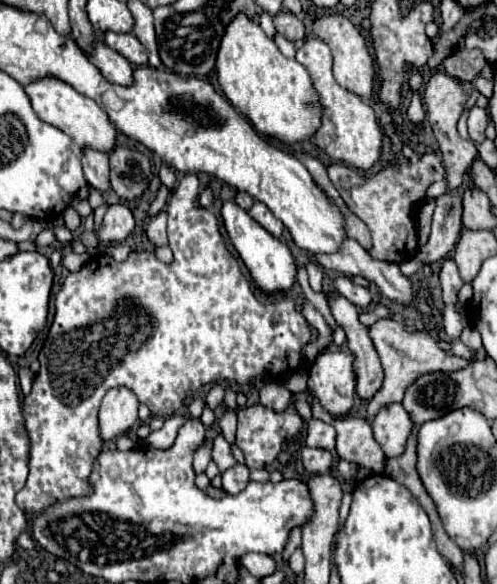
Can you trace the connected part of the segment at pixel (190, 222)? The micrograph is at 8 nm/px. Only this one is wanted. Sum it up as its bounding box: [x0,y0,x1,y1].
[16,174,312,514]

